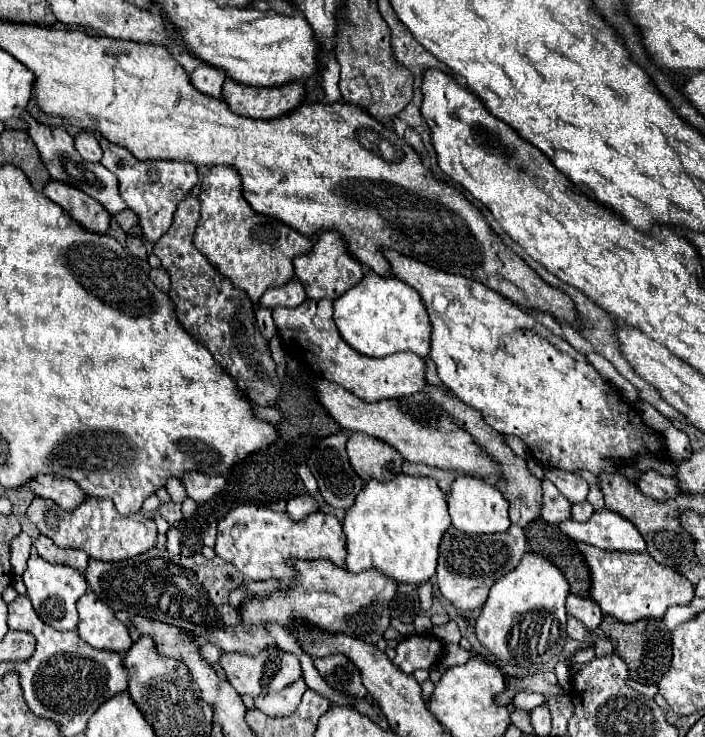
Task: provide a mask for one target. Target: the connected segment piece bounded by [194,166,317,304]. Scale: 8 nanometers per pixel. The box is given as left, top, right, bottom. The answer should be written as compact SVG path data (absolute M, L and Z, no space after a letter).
M210 168L198 192L202 204L194 246L214 262L214 268L226 276L238 290L246 290L248 298L256 304L268 288L278 288L294 276L292 260L306 254L314 245L317 235L306 238L286 224L250 210L242 198L242 184L234 168Z

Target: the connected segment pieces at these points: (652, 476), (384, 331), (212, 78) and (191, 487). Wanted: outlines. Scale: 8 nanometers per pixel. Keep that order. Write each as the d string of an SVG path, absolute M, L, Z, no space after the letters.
M648 470L640 476L638 480L638 488L654 500L668 500L678 496L678 486L674 478L666 478L662 474L658 474L656 470Z
M370 270L360 284L334 300L334 322L342 340L370 358L384 358L396 352L414 352L426 358L430 352L432 326L426 308L418 292L394 276L378 276Z
M200 64L192 74L190 74L190 84L194 88L210 98L220 98L222 96L222 82L226 80L224 72L218 68L210 68L206 64Z
M186 472L180 480L186 488L188 498L194 502L206 502L226 486L226 480L222 476L208 476L202 472Z

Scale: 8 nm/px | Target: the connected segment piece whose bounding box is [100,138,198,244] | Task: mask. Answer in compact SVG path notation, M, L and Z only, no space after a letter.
M100 138L100 146L104 150L102 164L110 172L114 172L114 176L118 178L120 196L126 202L128 210L132 210L138 216L138 226L142 230L142 238L154 244L162 234L166 234L170 230L170 224L172 224L172 218L174 218L178 204L196 186L196 182L198 182L196 166L194 164L170 162L170 160L140 162L126 148L116 146L104 138Z

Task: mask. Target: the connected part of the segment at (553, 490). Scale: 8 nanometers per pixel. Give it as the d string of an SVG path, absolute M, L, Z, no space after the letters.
M550 480L542 482L542 490L544 490L542 518L550 524L558 524L558 522L570 518L572 504L558 492L558 488L554 484L550 484Z

